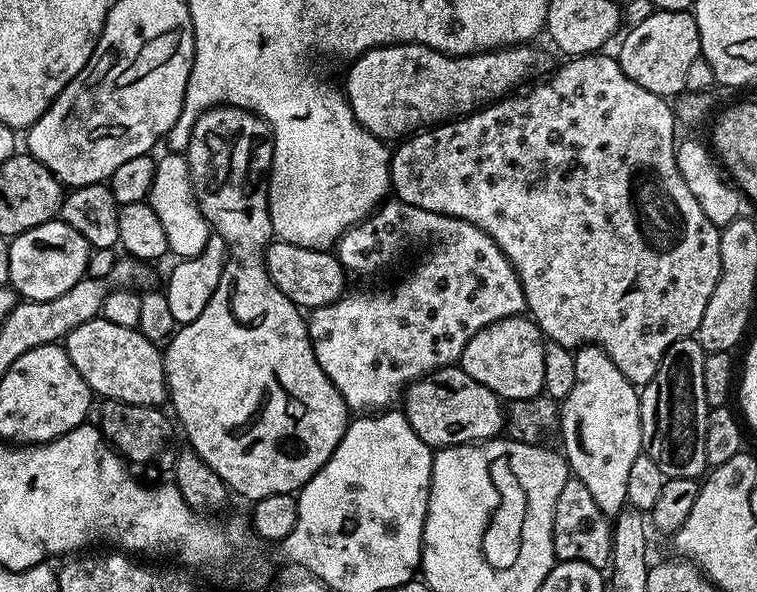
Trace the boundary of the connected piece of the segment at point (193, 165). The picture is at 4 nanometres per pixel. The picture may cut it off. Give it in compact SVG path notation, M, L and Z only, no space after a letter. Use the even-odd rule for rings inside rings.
M221 106L219 108L211 108L206 110L201 114L200 117L194 122L192 127L192 133L190 134L190 142L188 143L186 149L186 157L189 162L190 174L192 175L193 188L196 191L197 201L200 204L201 212L208 220L208 225L211 231L222 234L222 238L225 239L227 244L227 260L225 262L224 269L222 270L222 276L218 281L217 289L214 290L214 294L210 297L210 302L206 303L205 310L202 314L199 314L198 318L189 324L181 324L179 327L172 332L170 339L163 349L164 354L164 373L166 374L166 382L168 383L168 400L172 408L176 411L175 419L178 421L180 419L180 424L184 427L184 432L188 435L188 440L186 440L187 447L192 448L197 452L198 458L202 458L206 465L210 466L210 469L214 470L214 474L218 474L222 482L228 486L233 493L236 492L240 496L245 496L248 502L255 502L266 498L270 494L286 494L291 492L293 494L299 493L299 488L303 486L311 485L314 474L318 474L322 470L322 466L326 463L329 458L334 454L334 450L342 442L342 438L346 434L348 425L350 423L350 409L346 401L342 398L342 394L338 394L338 390L334 386L334 382L330 382L330 378L326 378L326 374L322 370L322 366L318 366L318 358L314 354L312 349L312 340L308 337L308 321L306 319L305 313L301 309L296 307L294 302L290 302L290 298L286 298L286 294L282 294L282 290L278 290L278 286L274 286L274 282L270 278L270 274L264 268L264 250L268 247L270 241L273 239L274 233L272 231L272 223L270 222L270 206L268 205L268 174L272 171L272 129L268 127L268 123L262 119L261 116L257 116L254 112L247 112L245 108L229 108L227 106Z

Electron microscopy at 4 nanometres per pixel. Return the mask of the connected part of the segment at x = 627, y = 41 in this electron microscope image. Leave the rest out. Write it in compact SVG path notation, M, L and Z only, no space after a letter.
M654 10L646 22L628 28L623 33L618 59L622 70L638 86L665 98L675 98L685 91L684 79L690 65L700 54L700 35L695 15L686 12L662 12Z

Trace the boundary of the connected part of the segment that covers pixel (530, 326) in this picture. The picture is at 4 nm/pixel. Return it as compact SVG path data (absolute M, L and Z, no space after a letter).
M527 315L502 318L478 330L478 334L466 342L458 364L474 382L482 382L482 386L494 390L494 394L505 401L534 398L544 392L542 354L545 343L544 333Z

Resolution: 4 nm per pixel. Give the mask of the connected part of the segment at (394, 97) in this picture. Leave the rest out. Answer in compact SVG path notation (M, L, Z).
M387 44L381 48L369 48L349 64L352 65L348 68L348 77L342 83L342 88L354 118L370 134L385 142L399 141L425 128L435 128L437 124L458 120L470 112L487 108L527 85L527 80L535 72L549 71L547 58L539 56L532 46L497 48L473 56L448 56L445 52L421 44Z

